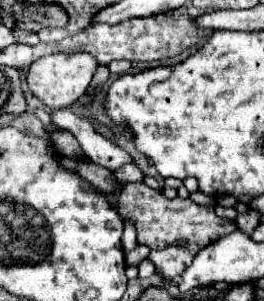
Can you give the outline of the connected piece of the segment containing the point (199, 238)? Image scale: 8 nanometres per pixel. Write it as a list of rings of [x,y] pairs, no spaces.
[[[129,183],[117,197],[107,197],[117,201],[119,213],[131,217],[137,225],[137,241],[151,249],[163,249],[171,243],[183,241],[189,249],[199,251],[205,245],[213,243],[221,235],[237,231],[237,223],[215,213],[215,205],[197,205],[191,199],[167,199],[159,189],[151,189],[145,183]]]

